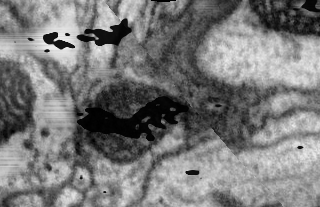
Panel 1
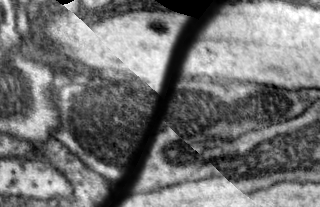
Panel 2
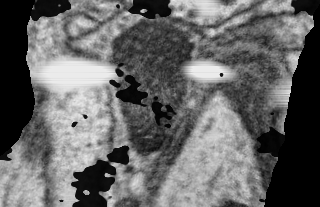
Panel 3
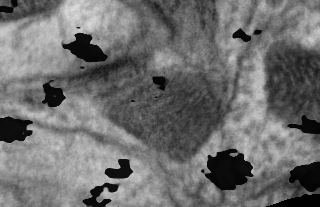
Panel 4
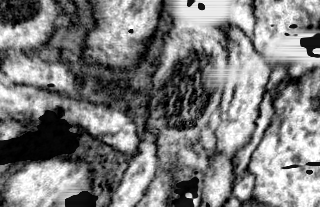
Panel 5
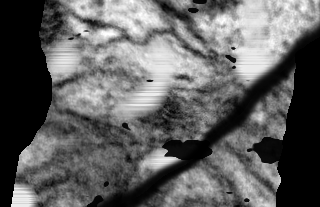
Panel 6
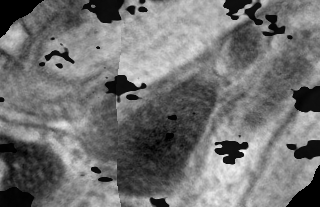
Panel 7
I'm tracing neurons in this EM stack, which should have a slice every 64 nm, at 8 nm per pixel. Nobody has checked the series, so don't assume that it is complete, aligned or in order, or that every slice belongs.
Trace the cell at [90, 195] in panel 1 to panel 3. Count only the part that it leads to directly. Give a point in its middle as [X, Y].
[77, 25]

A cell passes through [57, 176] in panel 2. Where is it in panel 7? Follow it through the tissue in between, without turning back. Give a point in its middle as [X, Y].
[25, 170]

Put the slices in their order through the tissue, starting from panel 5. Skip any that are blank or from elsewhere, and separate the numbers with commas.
5, 6, 1, 4, 3, 7, 2

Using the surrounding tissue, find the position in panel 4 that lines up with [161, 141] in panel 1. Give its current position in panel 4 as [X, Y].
[137, 140]

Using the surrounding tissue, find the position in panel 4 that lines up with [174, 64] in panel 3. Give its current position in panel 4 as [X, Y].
[191, 83]

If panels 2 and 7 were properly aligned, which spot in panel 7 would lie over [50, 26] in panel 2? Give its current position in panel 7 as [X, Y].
[12, 89]

